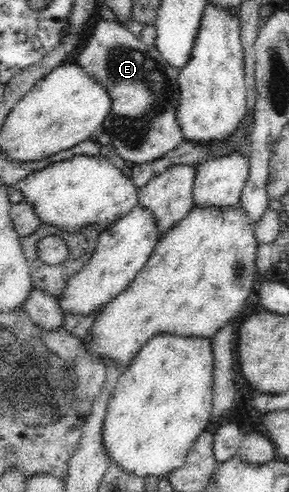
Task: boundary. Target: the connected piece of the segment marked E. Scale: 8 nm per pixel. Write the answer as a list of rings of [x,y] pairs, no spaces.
[[[96,19],[75,58],[108,88],[112,111],[103,127],[116,153],[129,165],[153,162],[182,143],[184,134],[176,119],[179,69],[170,65],[155,45],[147,45],[119,23]]]

